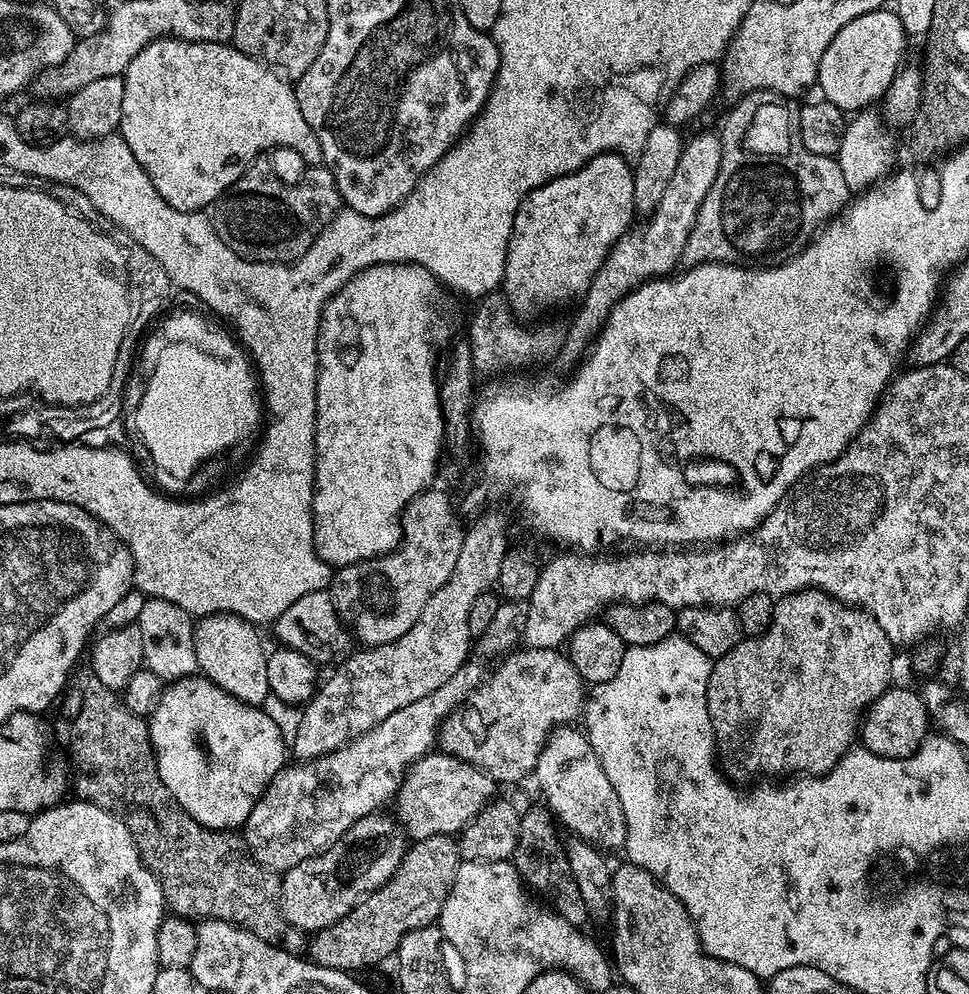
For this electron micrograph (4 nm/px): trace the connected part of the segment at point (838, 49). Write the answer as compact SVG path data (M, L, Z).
M881 10L878 12L867 12L842 26L838 34L834 34L834 42L826 46L826 54L822 54L822 62L818 66L816 84L820 88L819 95L828 103L838 106L845 114L855 114L861 110L868 110L875 102L883 101L890 82L900 73L905 63L904 51L908 48L910 36L905 32L902 22L895 11Z

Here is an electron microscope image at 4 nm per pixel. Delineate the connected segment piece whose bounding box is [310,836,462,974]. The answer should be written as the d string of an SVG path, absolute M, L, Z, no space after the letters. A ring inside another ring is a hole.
M431 836L415 841L405 852L398 870L391 880L386 881L374 894L370 894L350 914L338 918L329 928L315 933L310 940L310 959L313 964L321 964L324 968L333 968L339 972L359 973L359 968L368 968L371 964L380 964L391 957L402 938L410 930L425 928L436 924L440 911L452 889L452 883L462 863L459 843L452 836Z

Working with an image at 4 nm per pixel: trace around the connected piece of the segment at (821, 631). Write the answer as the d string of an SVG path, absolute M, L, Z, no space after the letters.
M807 588L801 592L791 592L788 596L779 597L776 600L772 625L768 627L768 631L763 632L761 636L748 636L741 639L740 643L734 645L724 656L715 657L710 670L708 709L712 719L712 732L716 735L716 751L719 759L744 776L760 776L756 778L796 778L801 774L822 776L825 772L829 772L857 743L862 717L869 706L883 692L888 691L893 683L892 652L894 652L894 646L890 638L886 638L886 630L878 626L878 622L869 612L843 604L841 600L819 592L816 588Z

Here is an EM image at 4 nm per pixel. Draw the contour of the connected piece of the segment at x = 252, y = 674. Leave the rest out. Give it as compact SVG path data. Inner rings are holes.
M216 613L201 617L195 623L194 630L197 669L240 701L248 705L263 705L271 692L266 667L269 655L258 634L259 629L240 616Z

